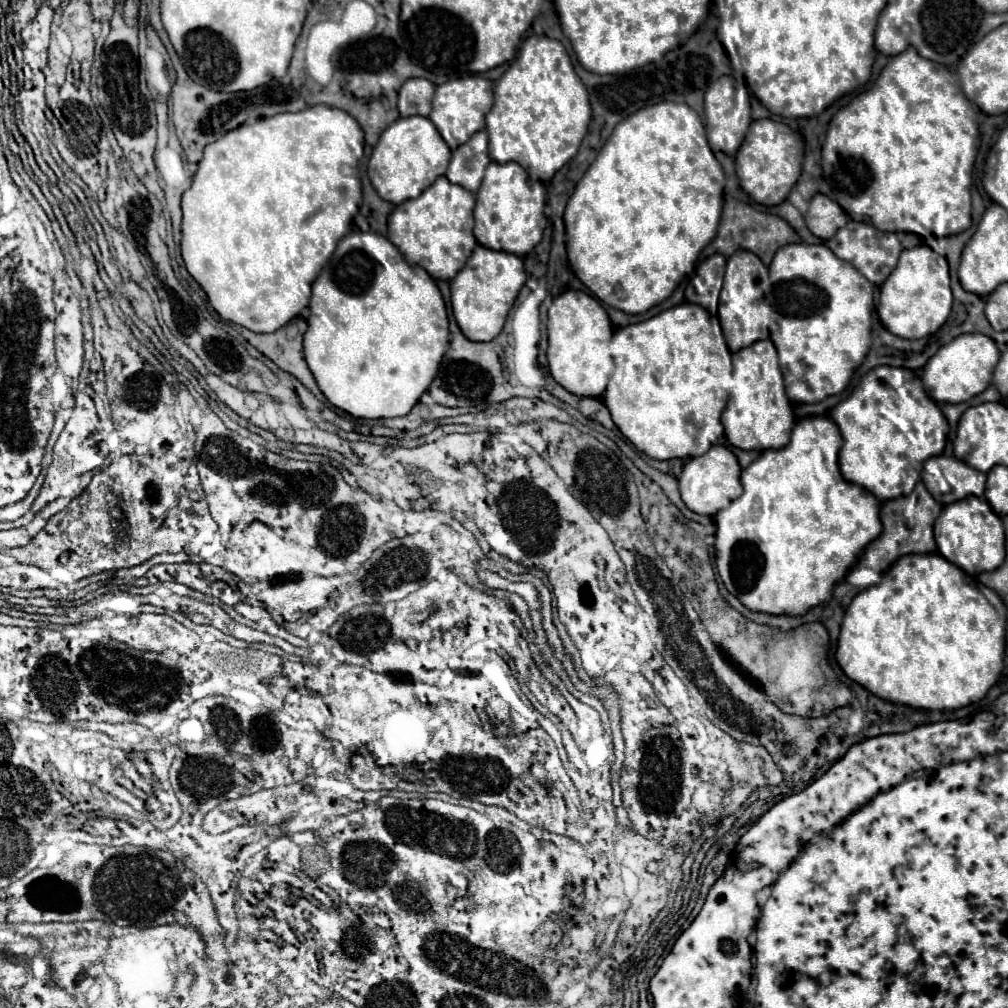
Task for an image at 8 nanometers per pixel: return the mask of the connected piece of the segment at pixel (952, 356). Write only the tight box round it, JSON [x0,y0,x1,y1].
[922,334,1000,404]

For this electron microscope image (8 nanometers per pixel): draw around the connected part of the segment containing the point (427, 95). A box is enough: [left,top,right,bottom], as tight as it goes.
[398,78,434,116]

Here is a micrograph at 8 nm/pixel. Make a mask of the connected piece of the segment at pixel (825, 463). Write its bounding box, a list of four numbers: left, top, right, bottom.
[714,416,882,616]

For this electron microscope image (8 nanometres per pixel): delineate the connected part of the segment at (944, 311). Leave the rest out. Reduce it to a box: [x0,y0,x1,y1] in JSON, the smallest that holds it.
[878,244,952,338]

